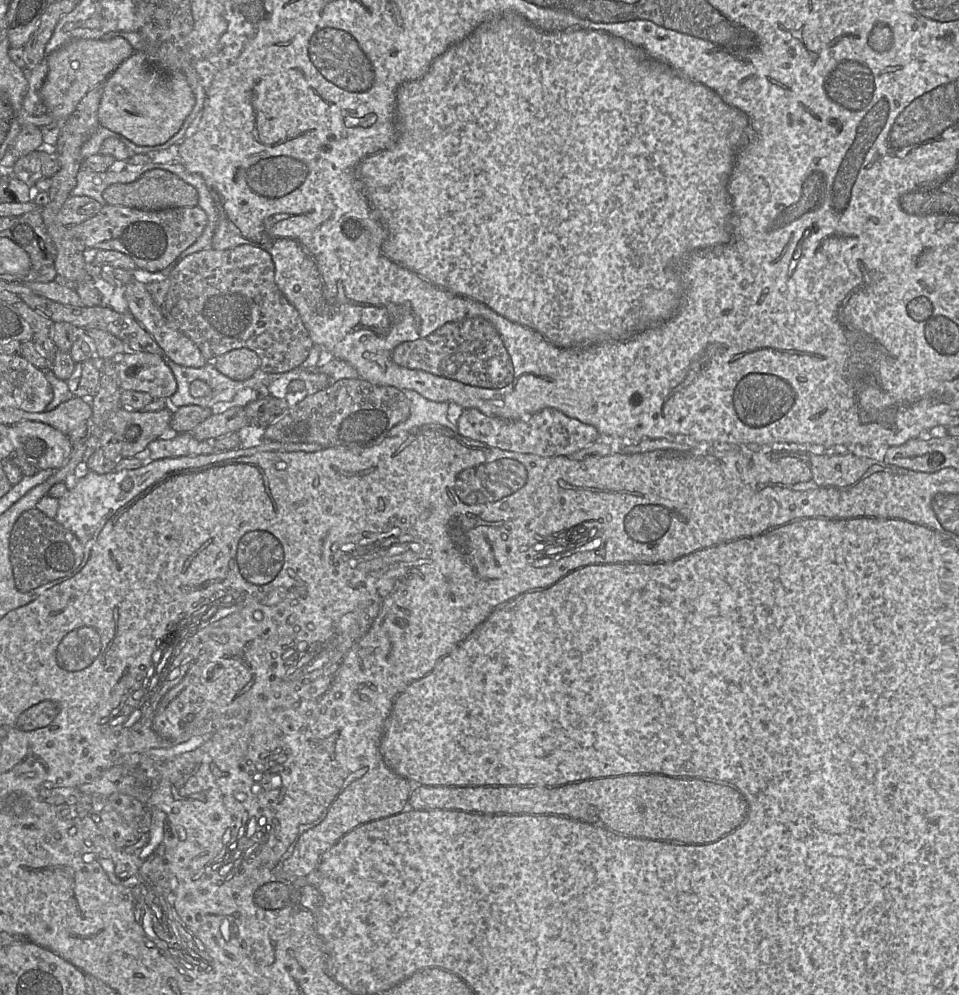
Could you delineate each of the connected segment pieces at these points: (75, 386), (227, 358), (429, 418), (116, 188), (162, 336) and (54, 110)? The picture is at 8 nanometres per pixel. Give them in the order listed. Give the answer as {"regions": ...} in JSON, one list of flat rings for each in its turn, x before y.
{"regions":[[[92,358,76,363,73,374,66,382,75,397,89,400,98,392,100,376,100,362]],[[238,348,216,357,212,363,226,377,244,381,260,367,260,358,248,348]],[[405,389,402,392,410,401,410,416,406,421,392,427,387,433,389,437,426,424,440,424,458,432,457,425,448,420,449,403,429,400,414,390]],[[153,168,141,174,130,183,115,183,103,191,106,204,122,205,140,210,159,211,168,208,194,207,198,205,197,190,178,175,166,172,163,168]],[[132,279,125,284,125,299,128,303,130,313,154,338,163,350,166,359,170,359,180,366,192,368,201,368,208,363,199,348,188,337,167,322,161,312,161,308,154,303,144,283]],[[122,37,110,40,77,39,58,48,48,57,48,74,40,90,40,98,48,113,64,122,75,111,81,99,134,53,131,44]]]}

